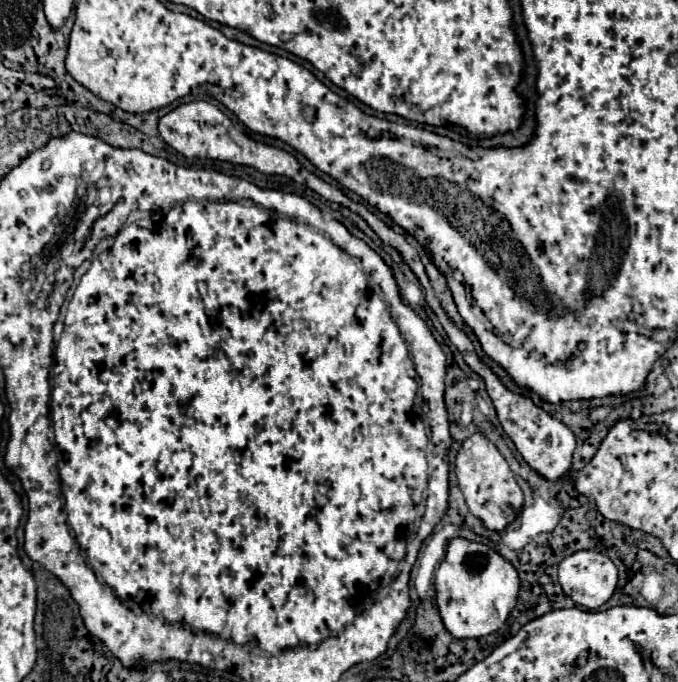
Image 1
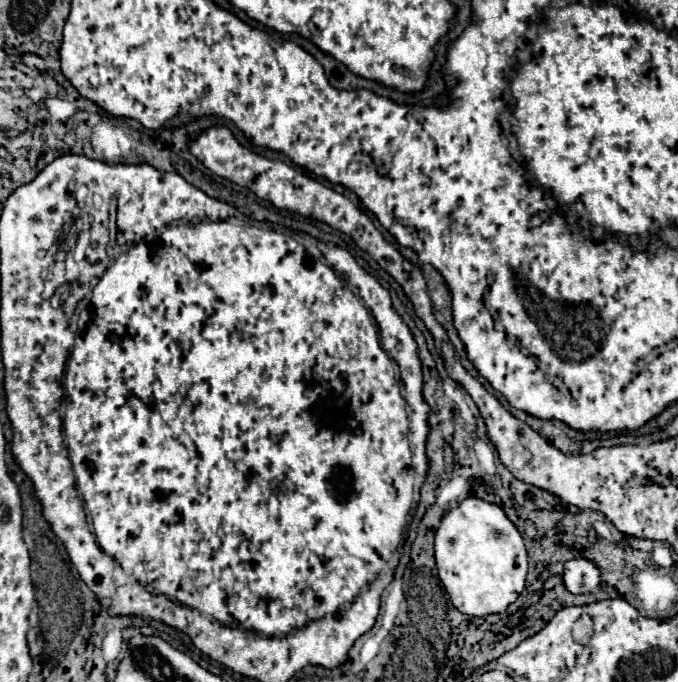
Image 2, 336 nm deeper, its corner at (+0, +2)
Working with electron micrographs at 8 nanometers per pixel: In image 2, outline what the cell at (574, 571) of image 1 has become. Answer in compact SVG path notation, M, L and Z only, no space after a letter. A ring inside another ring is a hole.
M572 559L564 569L564 585L570 593L590 593L600 585L600 571L588 559Z

